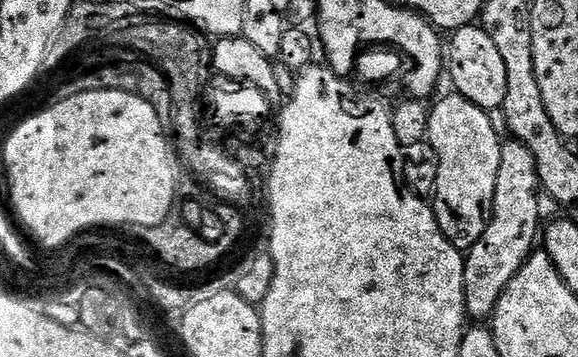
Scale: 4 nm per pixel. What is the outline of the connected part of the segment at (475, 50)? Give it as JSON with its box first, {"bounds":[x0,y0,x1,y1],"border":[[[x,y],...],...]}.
{"bounds":[448,24,508,112],"border":[[[471,24],[462,26],[460,29],[453,31],[448,38],[448,78],[453,89],[460,96],[472,100],[480,109],[487,112],[501,111],[504,104],[504,96],[508,96],[508,64],[504,64],[504,56],[500,53],[500,48],[488,36],[488,32],[481,24]]]}

